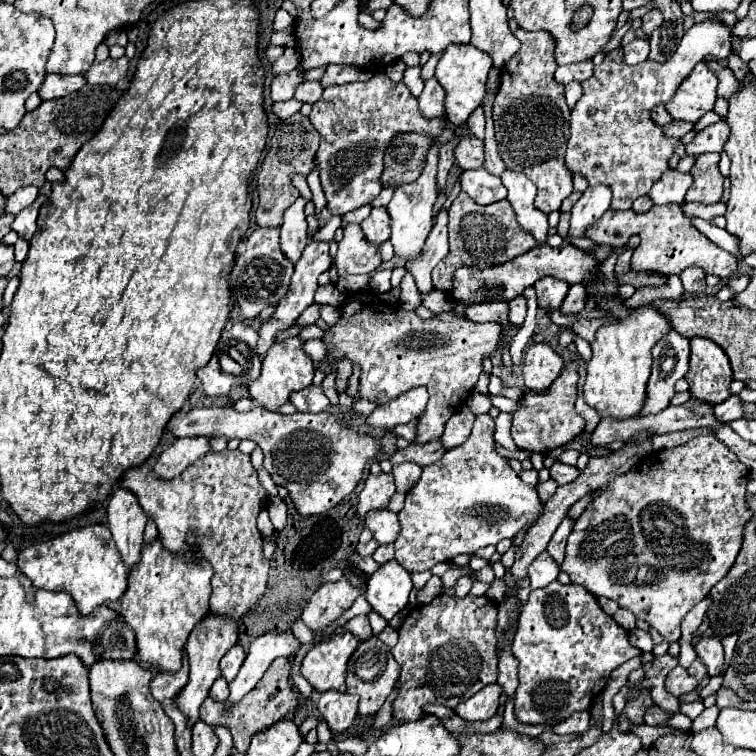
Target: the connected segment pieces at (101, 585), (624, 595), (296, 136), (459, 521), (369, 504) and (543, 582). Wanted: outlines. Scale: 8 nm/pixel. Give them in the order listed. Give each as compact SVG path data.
M98 524L76 528L62 536L50 538L48 542L34 544L18 552L16 564L18 570L30 578L34 588L72 594L82 616L90 614L106 600L118 600L128 584L126 582L128 574L122 564L120 552L112 542L112 534L108 526L98 526Z
M712 434L696 436L696 438L688 440L688 444L682 444L682 446L670 448L670 450L652 452L644 462L640 462L638 466L630 468L626 474L616 476L608 486L604 486L600 490L600 494L592 496L592 500L584 508L582 516L574 522L574 528L572 528L572 532L568 536L566 560L564 560L564 564L560 568L570 576L572 584L584 586L592 594L598 594L598 596L614 600L616 604L620 604L620 608L628 608L636 618L646 620L650 626L654 626L664 636L664 640L676 642L680 638L680 622L682 622L684 614L690 612L702 598L708 596L710 588L726 576L726 572L730 570L730 566L734 564L734 560L736 560L736 556L740 552L744 526L754 516L752 510L746 504L746 480L748 480L748 468L736 458L736 454L730 448L726 448Z
M294 114L292 118L286 118L276 126L274 136L270 140L270 150L268 150L268 154L262 162L262 170L258 174L258 192L260 192L260 204L256 210L256 224L258 226L262 226L262 228L280 226L284 210L292 202L296 202L296 198L300 196L298 188L292 184L292 176L294 174L308 176L312 172L318 142L320 142L320 134L310 124L308 116Z
M488 414L476 416L472 434L466 444L446 450L446 454L434 464L422 468L418 484L406 494L406 506L398 512L402 530L394 542L396 560L408 572L424 572L438 562L450 562L458 554L474 554L478 548L498 544L504 538L514 538L524 524L534 524L540 518L544 504L538 498L534 486L524 484L518 474L508 466L508 458L502 458L494 450L494 420Z
M370 474L366 478L366 484L362 492L358 494L358 504L356 504L356 518L364 520L368 512L388 508L390 498L394 496L396 486L394 486L394 476L392 474Z
M544 550L534 558L534 562L528 566L528 578L530 578L530 588L544 588L550 582L554 582L560 574L558 564L552 560L552 556Z

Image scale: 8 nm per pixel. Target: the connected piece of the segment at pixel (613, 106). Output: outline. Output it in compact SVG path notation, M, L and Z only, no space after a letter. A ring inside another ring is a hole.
M712 16L700 24L694 24L684 34L684 38L682 38L678 50L672 54L672 58L664 64L646 60L646 62L628 66L620 58L622 56L620 48L610 52L600 66L594 66L592 78L582 82L584 94L582 94L580 102L576 104L576 108L572 110L572 118L570 118L572 134L568 140L568 150L566 150L566 166L570 168L570 172L580 172L588 180L590 186L596 186L596 184L610 186L612 194L614 194L612 206L610 206L612 210L630 210L632 202L640 196L646 196L648 190L652 188L652 184L668 170L668 158L674 154L674 148L680 144L678 138L664 136L662 128L652 122L650 110L660 102L668 102L674 96L680 82L706 56L712 56L716 60L726 60L732 52L730 46L726 46L728 42L730 42L730 32L728 32L726 24L720 20L720 16Z

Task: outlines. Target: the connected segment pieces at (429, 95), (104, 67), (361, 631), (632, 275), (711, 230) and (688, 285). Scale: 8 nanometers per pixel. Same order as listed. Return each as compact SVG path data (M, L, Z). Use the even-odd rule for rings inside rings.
M436 78L424 82L424 90L418 96L420 112L426 118L442 118L444 116L444 88Z
M122 56L118 60L106 58L104 62L94 62L92 68L84 74L86 84L106 84L106 86L116 86L118 80L122 80L128 72L128 58Z
M368 616L352 618L344 628L338 628L338 632L342 632L342 630L348 630L348 632L356 634L360 640L368 640L372 636L372 630L370 630L370 624L368 624Z
M628 270L624 274L618 276L618 284L630 284L636 290L642 286L664 286L668 282L668 278L660 276L660 274L652 274L652 272L634 272Z
M692 218L692 224L694 224L704 236L708 236L716 246L720 246L722 250L726 250L726 252L730 252L730 254L734 254L734 256L740 254L740 252L738 252L738 240L734 240L734 236L728 234L726 230L720 230L720 228L716 228L716 226L712 226L710 222L700 220L700 218Z
M688 266L688 270L684 270L680 274L684 290L690 294L700 294L706 290L706 282L704 282L704 270L700 270L700 266Z

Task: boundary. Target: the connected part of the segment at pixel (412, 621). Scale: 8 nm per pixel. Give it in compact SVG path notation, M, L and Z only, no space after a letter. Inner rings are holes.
M438 594L430 604L426 606L416 606L410 610L408 618L404 620L402 628L398 630L398 644L390 650L396 662L402 666L398 688L400 694L394 700L394 718L400 722L408 720L418 720L422 716L422 706L432 702L432 704L442 704L448 708L458 706L460 702L468 700L474 696L478 690L482 690L488 684L496 682L498 668L496 668L496 614L498 606L486 596L448 596L448 594Z

